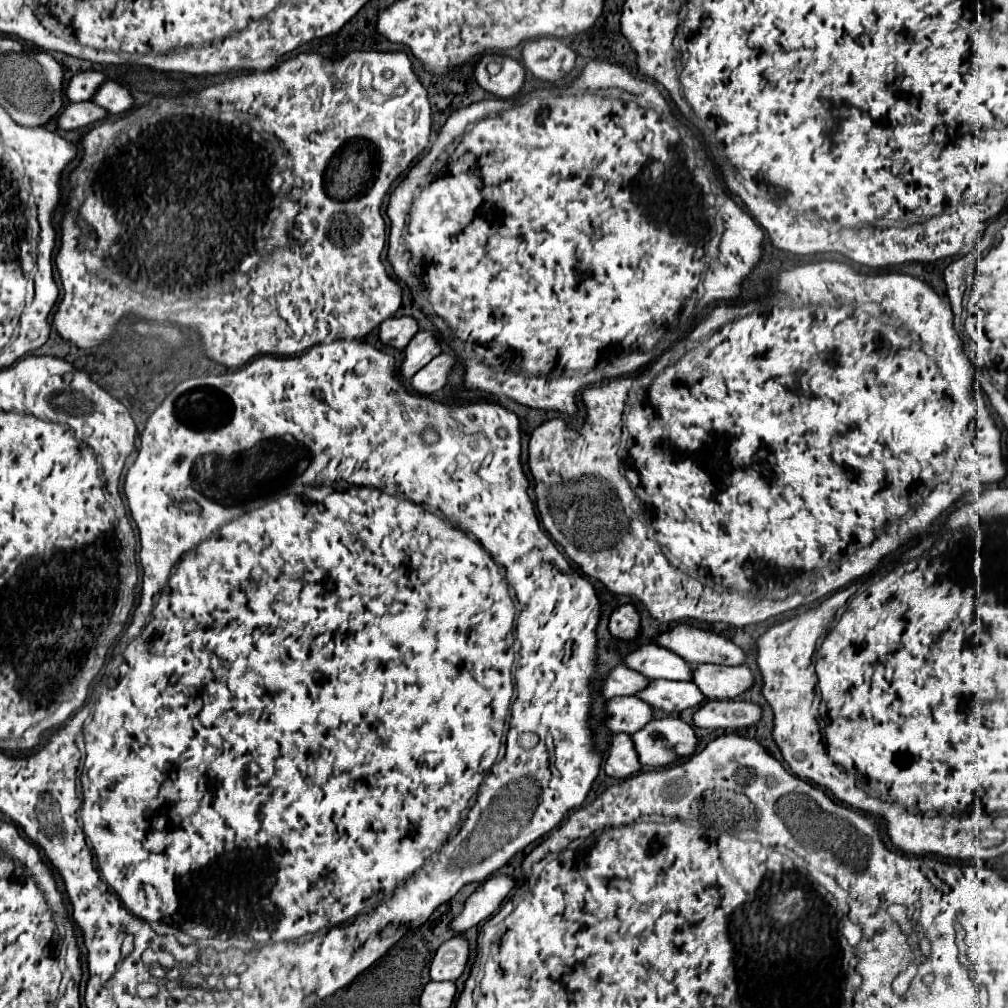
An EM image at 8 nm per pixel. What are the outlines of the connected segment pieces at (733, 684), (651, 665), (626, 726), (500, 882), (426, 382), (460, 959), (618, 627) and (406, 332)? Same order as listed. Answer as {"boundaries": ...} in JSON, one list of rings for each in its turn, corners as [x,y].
{"boundaries":[[[[699,664],[693,668],[693,680],[707,700],[729,700],[751,688],[753,676],[747,666]]],[[[655,644],[637,646],[635,650],[623,654],[623,662],[627,668],[633,668],[649,680],[691,680],[689,664],[681,656]]],[[[617,696],[607,700],[607,720],[605,728],[611,734],[633,734],[641,730],[651,718],[653,718],[653,708],[635,696]]],[[[491,876],[479,884],[479,888],[467,898],[463,910],[449,922],[449,928],[455,934],[463,934],[471,926],[487,920],[505,900],[513,888],[513,878],[509,876]]],[[[449,354],[435,356],[427,366],[423,366],[411,378],[411,388],[421,396],[435,394],[437,390],[441,390],[445,386],[447,376],[451,372],[451,366],[453,366],[453,356],[449,356]]],[[[455,936],[455,938],[443,942],[437,948],[431,968],[429,968],[431,980],[437,980],[437,982],[457,980],[465,970],[467,956],[469,956],[469,946],[467,946],[465,938]]],[[[623,604],[613,610],[609,618],[609,630],[615,638],[621,640],[635,640],[639,634],[639,614],[635,612],[633,604]]],[[[403,316],[403,318],[389,318],[381,324],[381,330],[379,330],[379,340],[385,344],[385,346],[391,346],[391,348],[397,348],[397,350],[403,350],[407,346],[407,342],[413,338],[413,334],[417,332],[417,322],[409,316]]]]}

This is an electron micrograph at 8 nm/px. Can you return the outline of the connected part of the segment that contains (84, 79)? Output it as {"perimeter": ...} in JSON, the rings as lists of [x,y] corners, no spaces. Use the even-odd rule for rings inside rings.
{"perimeter":[[[87,70],[87,72],[79,72],[75,74],[67,88],[65,88],[65,96],[71,100],[71,102],[83,102],[83,100],[89,100],[93,96],[93,92],[99,88],[99,84],[105,82],[105,76],[101,72],[95,72],[95,70]]]}

